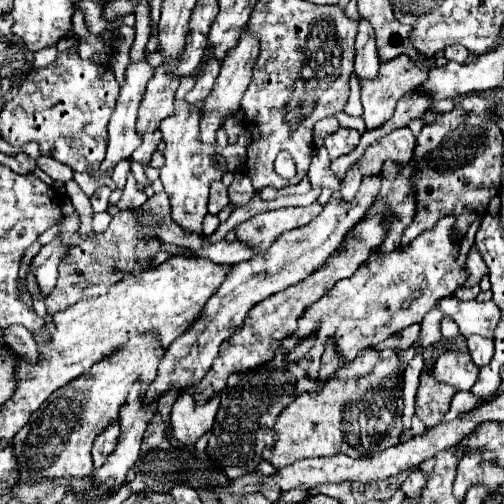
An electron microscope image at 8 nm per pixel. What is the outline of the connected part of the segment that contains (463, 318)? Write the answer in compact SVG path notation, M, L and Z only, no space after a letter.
M446 296L438 302L438 308L442 310L444 316L450 316L458 324L462 336L466 338L472 334L492 338L496 320L500 320L500 310L492 302L478 302L478 300L462 302L456 300L454 296Z

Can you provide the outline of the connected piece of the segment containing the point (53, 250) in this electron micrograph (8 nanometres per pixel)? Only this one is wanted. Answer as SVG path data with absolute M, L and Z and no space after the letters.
M56 236L50 244L42 246L40 252L32 260L32 272L36 274L38 286L42 294L46 296L50 288L56 284L58 276L58 264L68 254L68 246L62 242L62 236Z

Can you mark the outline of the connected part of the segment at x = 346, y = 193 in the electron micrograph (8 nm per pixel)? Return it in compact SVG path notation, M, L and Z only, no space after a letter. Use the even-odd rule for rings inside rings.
M408 128L394 130L392 134L368 146L364 156L346 172L346 178L340 184L342 196L346 200L352 200L360 188L362 178L376 176L386 160L392 160L396 164L408 164L408 160L412 158L414 146L416 146L416 138Z

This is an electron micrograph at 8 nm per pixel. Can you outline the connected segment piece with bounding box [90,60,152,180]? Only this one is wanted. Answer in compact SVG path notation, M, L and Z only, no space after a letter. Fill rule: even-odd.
M142 60L142 62L136 62L136 64L130 64L126 68L126 84L124 88L120 90L120 98L118 98L118 104L116 104L116 112L112 114L112 120L108 124L108 134L110 134L110 142L108 142L108 148L106 148L106 158L102 160L102 164L90 172L90 176L94 180L102 180L108 172L112 172L116 168L118 162L122 162L124 158L130 158L132 152L140 146L142 142L142 136L136 132L136 120L138 120L138 106L140 106L140 100L144 96L144 84L148 82L148 76L152 76L152 66Z

